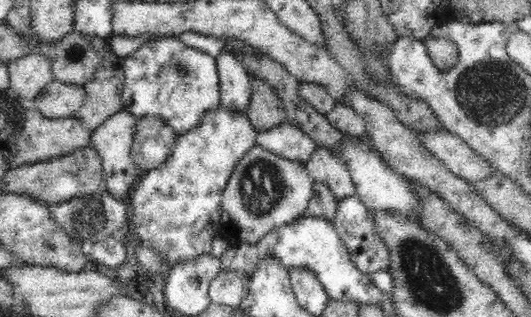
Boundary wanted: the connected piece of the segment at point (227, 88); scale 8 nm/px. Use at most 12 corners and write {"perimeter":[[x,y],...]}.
{"perimeter":[[225,47],[216,57],[221,104],[247,115],[250,75]]}

